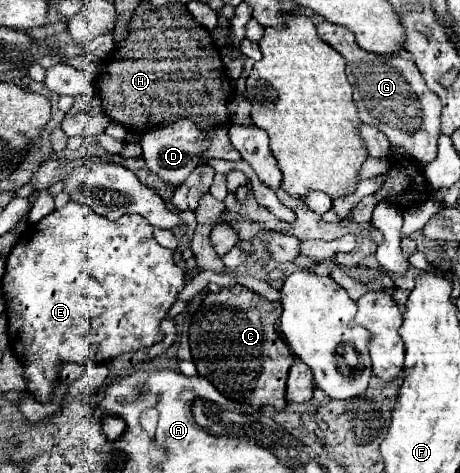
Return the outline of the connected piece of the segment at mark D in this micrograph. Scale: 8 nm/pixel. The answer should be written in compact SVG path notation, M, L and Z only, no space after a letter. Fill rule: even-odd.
M180 118L164 128L154 128L152 132L144 134L144 160L160 180L168 184L184 184L190 172L208 158L224 158L224 160L240 160L240 152L228 140L228 128L214 128L210 132L202 132L196 128L192 120Z

